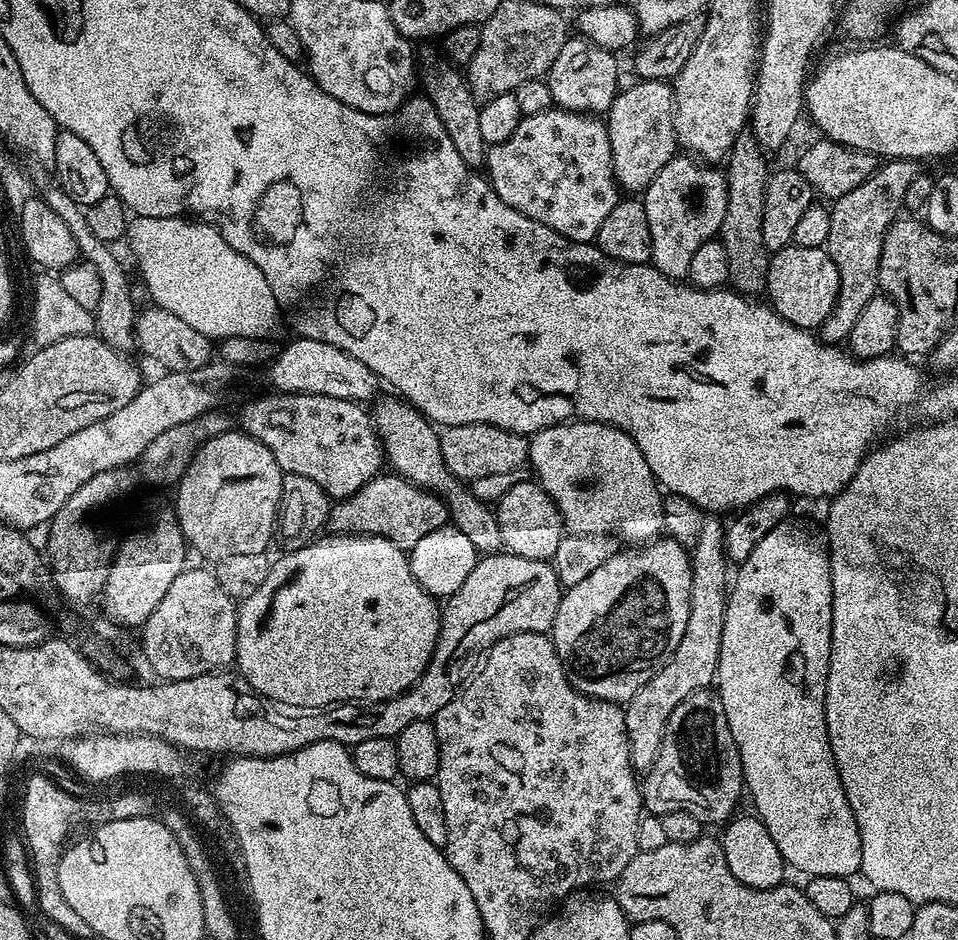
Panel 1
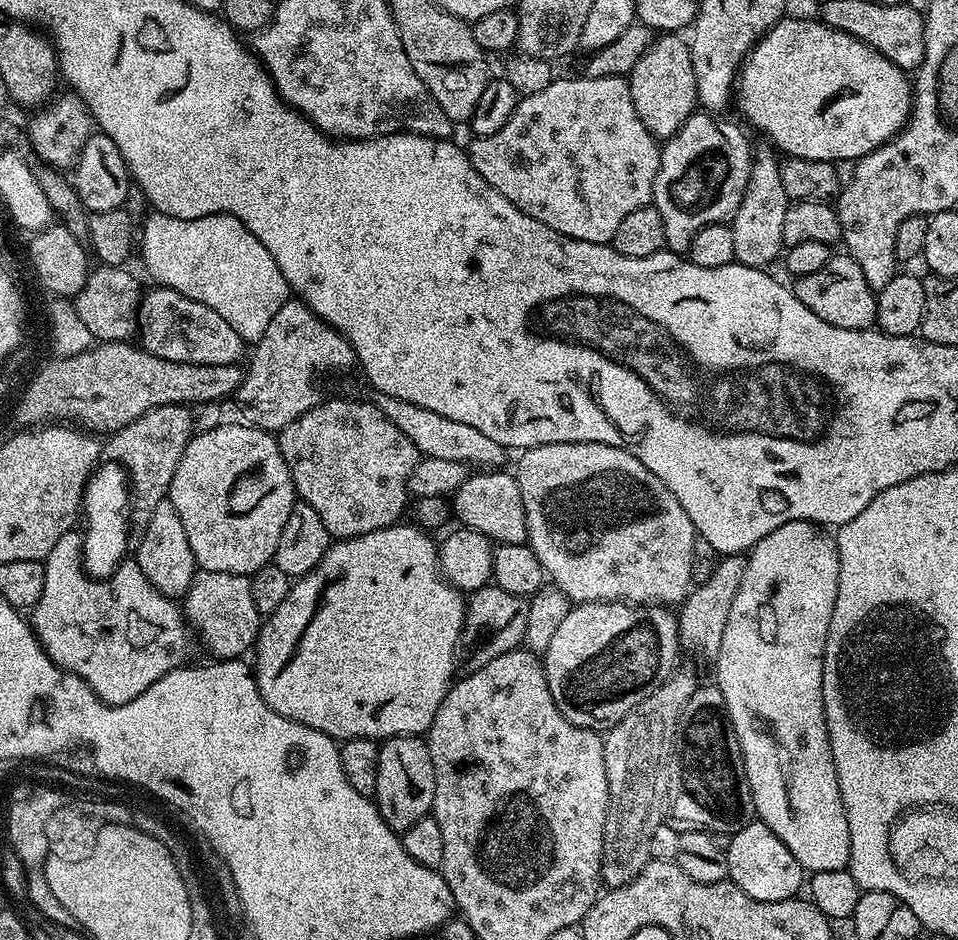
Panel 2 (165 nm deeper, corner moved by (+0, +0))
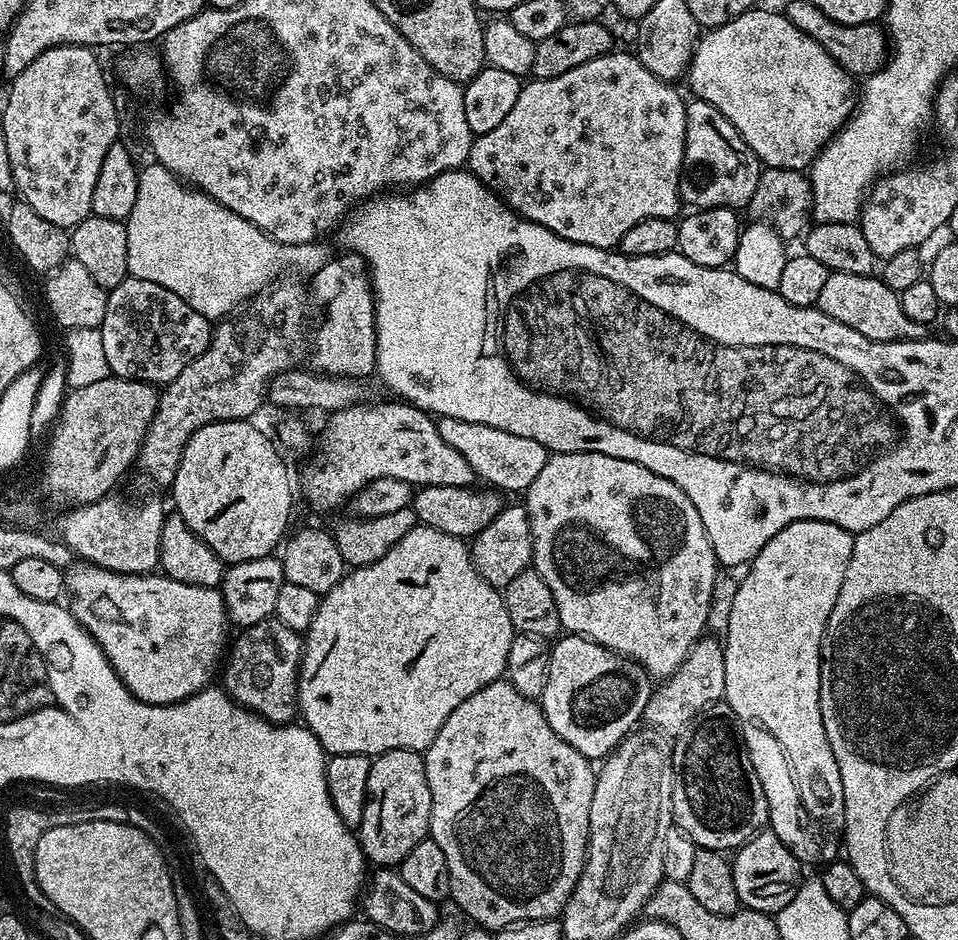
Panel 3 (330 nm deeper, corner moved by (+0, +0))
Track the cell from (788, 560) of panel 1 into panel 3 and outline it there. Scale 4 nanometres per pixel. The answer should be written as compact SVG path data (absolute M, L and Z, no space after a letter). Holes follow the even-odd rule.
M796 520L790 526L778 530L766 546L747 565L744 578L739 581L734 606L726 613L728 620L728 640L723 641L724 661L726 662L726 686L724 700L734 710L744 744L748 748L750 758L754 762L754 770L758 774L758 782L762 782L762 790L768 803L768 824L774 835L795 854L796 859L808 864L827 866L841 855L844 839L844 795L842 794L842 774L838 774L838 762L834 758L834 750L826 738L826 726L822 726L822 710L820 709L820 644L824 640L826 622L830 618L830 610L834 610L834 602L838 598L838 590L842 590L842 578L846 574L846 566L852 553L853 533L842 526L831 524L825 520Z

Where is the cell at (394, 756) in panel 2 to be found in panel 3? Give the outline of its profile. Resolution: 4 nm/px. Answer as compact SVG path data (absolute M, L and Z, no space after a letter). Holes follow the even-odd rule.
M395 748L375 757L370 766L368 779L368 797L366 810L362 814L362 822L358 829L360 848L369 861L376 866L398 866L429 835L430 822L430 786L426 782L424 758L421 753L412 752L408 748Z

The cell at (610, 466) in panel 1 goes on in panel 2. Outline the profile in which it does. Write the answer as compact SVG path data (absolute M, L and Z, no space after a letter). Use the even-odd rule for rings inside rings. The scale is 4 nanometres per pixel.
M558 442L557 444L543 444L533 448L525 448L519 453L520 461L514 467L514 475L518 482L518 491L522 494L522 506L526 510L526 528L529 548L534 550L538 562L544 567L547 579L562 590L569 600L576 604L589 604L590 602L623 602L626 604L642 604L645 606L676 606L683 601L693 587L692 561L695 554L698 533L696 527L690 522L690 514L682 510L682 502L670 494L668 487L634 454L625 448L610 446L602 442Z

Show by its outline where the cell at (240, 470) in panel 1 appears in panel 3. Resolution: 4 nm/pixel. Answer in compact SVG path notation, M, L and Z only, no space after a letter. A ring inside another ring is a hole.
M251 419L219 420L202 426L202 430L186 442L178 462L178 474L174 474L170 489L172 500L176 503L175 515L181 516L193 534L202 538L202 542L206 542L225 565L273 555L289 531L288 519L292 516L294 480L288 477L288 468L280 457L281 449L274 440L272 445L271 438L252 423Z

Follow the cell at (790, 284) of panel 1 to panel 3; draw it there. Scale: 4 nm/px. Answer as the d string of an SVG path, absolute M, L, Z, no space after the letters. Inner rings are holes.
M829 272L826 286L822 289L822 294L818 294L815 307L834 322L842 322L842 326L850 326L850 330L858 330L858 334L872 341L923 340L926 336L925 325L906 318L900 294L890 286L886 286L883 279L876 274L863 276Z

